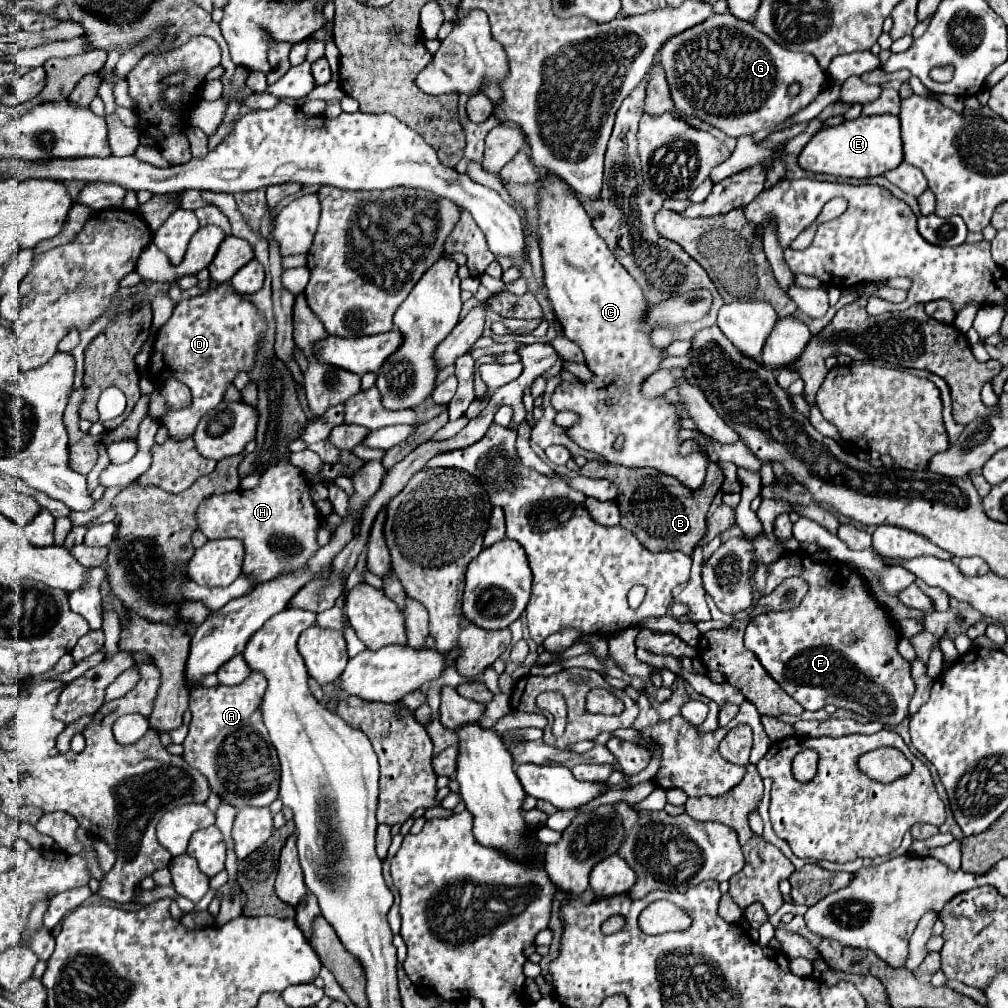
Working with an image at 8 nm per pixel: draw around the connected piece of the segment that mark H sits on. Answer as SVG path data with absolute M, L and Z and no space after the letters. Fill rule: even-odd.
M287 453L277 465L273 465L263 472L257 487L253 487L249 491L237 489L233 493L209 495L207 499L203 499L199 509L195 511L197 529L201 529L207 539L227 539L229 537L229 539L243 541L243 545L245 545L243 573L251 575L255 579L255 583L269 581L283 571L297 569L297 567L305 565L307 559L317 551L315 531L317 531L321 519L315 513L315 503L309 499L307 491L309 491L309 483L305 479L305 473L289 461L289 453Z

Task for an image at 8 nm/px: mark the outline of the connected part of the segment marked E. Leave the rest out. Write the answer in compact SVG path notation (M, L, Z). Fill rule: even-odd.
M875 115L875 117L857 117L845 121L837 127L823 129L813 135L799 155L801 169L809 173L829 173L835 177L853 177L865 179L883 175L889 169L895 169L903 161L903 147L899 135L899 117L895 115Z

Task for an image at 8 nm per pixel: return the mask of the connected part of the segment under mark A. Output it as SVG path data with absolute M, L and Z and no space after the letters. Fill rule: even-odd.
M251 671L247 681L233 687L195 685L189 699L189 709L193 713L193 719L189 723L189 735L183 741L181 757L187 761L187 765L195 767L199 773L207 777L211 791L219 795L223 803L233 805L237 809L245 805L267 807L279 795L279 759L277 759L275 747L271 745L267 727L263 725L263 719L261 719L261 699L265 695L265 689L267 689L267 679L263 677L263 673Z

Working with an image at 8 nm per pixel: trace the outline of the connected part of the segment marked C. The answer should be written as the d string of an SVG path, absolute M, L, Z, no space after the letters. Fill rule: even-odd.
M551 173L541 177L541 187L537 191L537 217L539 217L537 227L539 227L539 245L543 257L547 297L553 305L555 317L563 325L565 337L581 347L585 361L595 375L589 383L563 381L553 393L553 407L557 411L575 411L581 417L581 421L569 429L571 439L579 443L583 449L599 453L609 463L625 467L653 467L657 471L677 477L689 489L697 489L703 483L707 459L701 453L679 457L677 447L681 445L681 441L677 441L677 419L679 419L677 409L663 397L655 397L649 401L641 395L641 383L653 371L659 369L659 361L663 359L661 349L649 343L651 327L641 323L643 313L649 305L643 299L641 287L629 277L629 273L619 265L611 249L607 249L607 243L595 233L591 217L583 209L571 185L567 185L561 177ZM617 435L625 437L621 449L615 449Z

